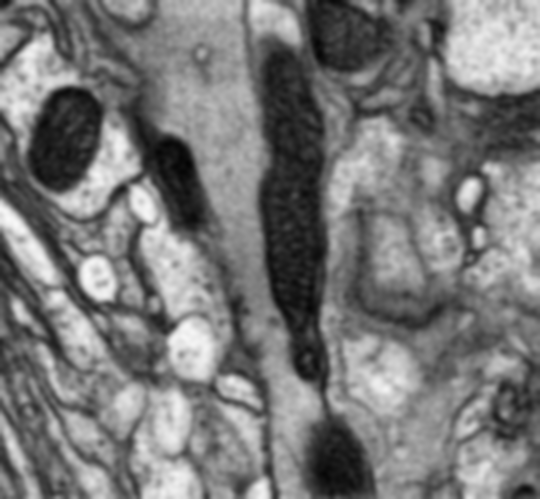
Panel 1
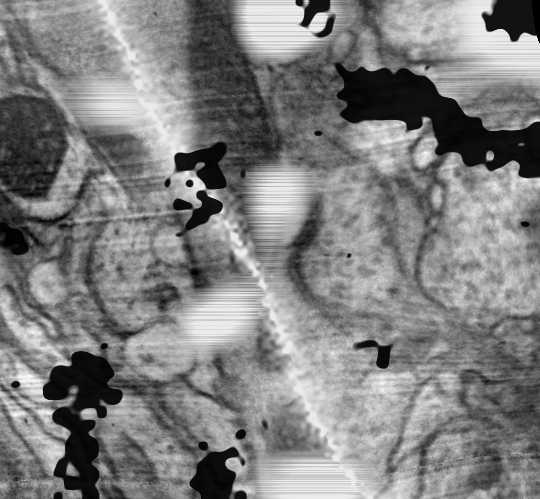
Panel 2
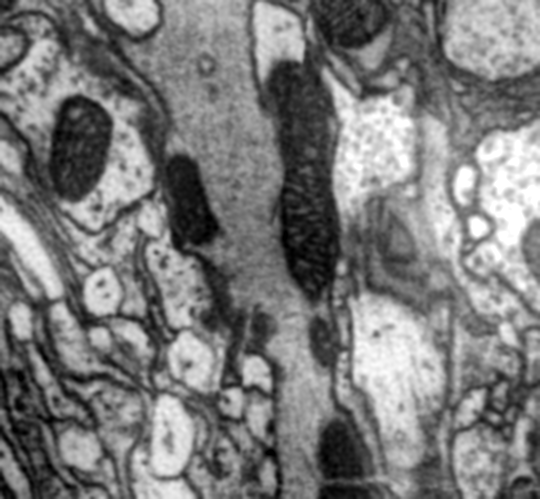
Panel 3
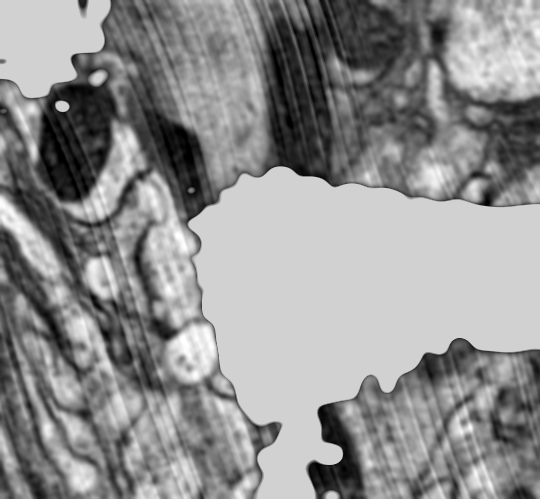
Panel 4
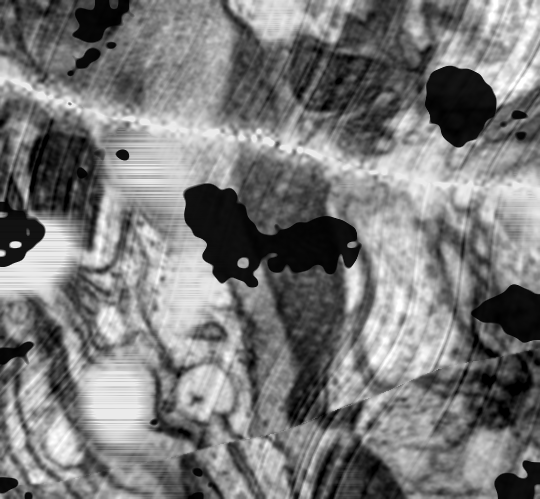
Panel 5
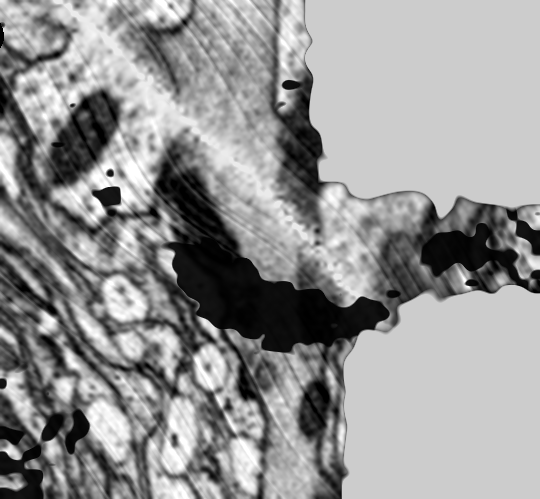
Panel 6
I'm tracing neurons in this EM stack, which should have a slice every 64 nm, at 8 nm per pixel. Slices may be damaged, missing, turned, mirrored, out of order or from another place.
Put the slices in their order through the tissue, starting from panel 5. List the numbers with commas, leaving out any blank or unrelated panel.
5, 2, 4, 1, 3, 6

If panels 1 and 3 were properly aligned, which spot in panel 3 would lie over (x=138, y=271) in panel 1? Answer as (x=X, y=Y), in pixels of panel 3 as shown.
(x=141, y=283)

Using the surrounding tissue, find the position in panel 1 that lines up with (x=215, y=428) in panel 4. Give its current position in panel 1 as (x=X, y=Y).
(x=219, y=434)

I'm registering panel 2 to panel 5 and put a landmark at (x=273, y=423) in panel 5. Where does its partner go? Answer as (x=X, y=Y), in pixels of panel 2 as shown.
(x=242, y=376)

